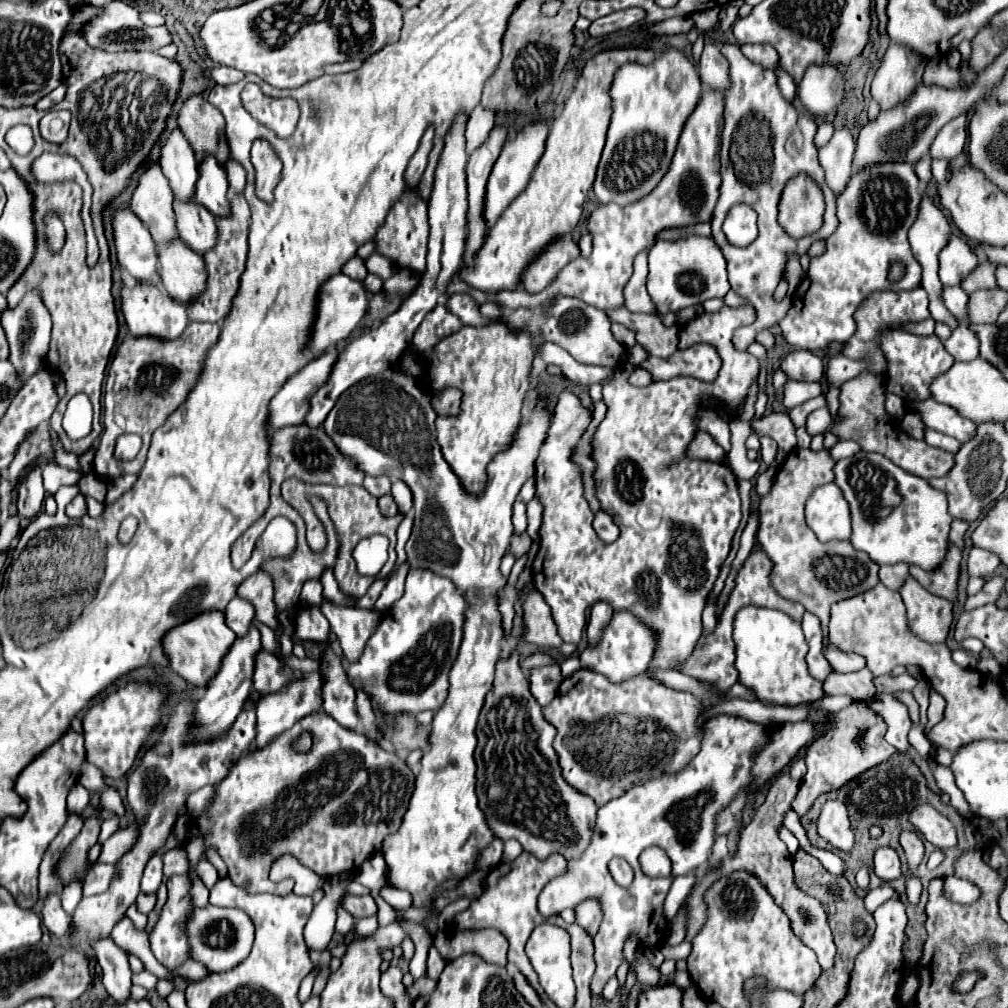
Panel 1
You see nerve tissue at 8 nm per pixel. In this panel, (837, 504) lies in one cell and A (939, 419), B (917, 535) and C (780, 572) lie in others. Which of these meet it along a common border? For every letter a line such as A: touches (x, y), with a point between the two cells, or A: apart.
A: apart
B: touches (848, 505)
C: touches (808, 525)

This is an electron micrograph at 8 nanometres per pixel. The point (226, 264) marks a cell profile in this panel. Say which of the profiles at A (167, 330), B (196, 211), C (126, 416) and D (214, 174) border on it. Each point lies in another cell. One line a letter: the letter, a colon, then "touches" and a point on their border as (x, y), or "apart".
A: touches (187, 314)
B: touches (218, 236)
C: touches (197, 322)
D: touches (230, 210)

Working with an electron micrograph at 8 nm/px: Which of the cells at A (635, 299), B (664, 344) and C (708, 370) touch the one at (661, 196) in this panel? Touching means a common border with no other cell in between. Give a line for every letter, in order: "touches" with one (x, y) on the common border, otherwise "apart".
A: touches (631, 275)
B: touches (614, 308)
C: apart

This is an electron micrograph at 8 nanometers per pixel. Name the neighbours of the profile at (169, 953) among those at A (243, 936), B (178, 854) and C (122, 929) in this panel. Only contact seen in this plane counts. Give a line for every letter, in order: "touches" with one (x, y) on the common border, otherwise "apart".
A: touches (186, 934)
B: touches (175, 874)
C: touches (154, 954)

